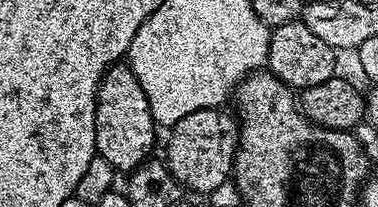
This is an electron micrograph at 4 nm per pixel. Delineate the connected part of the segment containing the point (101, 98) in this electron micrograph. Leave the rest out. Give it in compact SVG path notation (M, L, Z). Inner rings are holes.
M118 63L109 68L97 88L95 107L95 147L97 157L105 160L113 169L122 169L125 175L150 160L153 149L153 129L155 122L151 107L147 107L147 95L139 87L139 79L129 69L128 64Z

